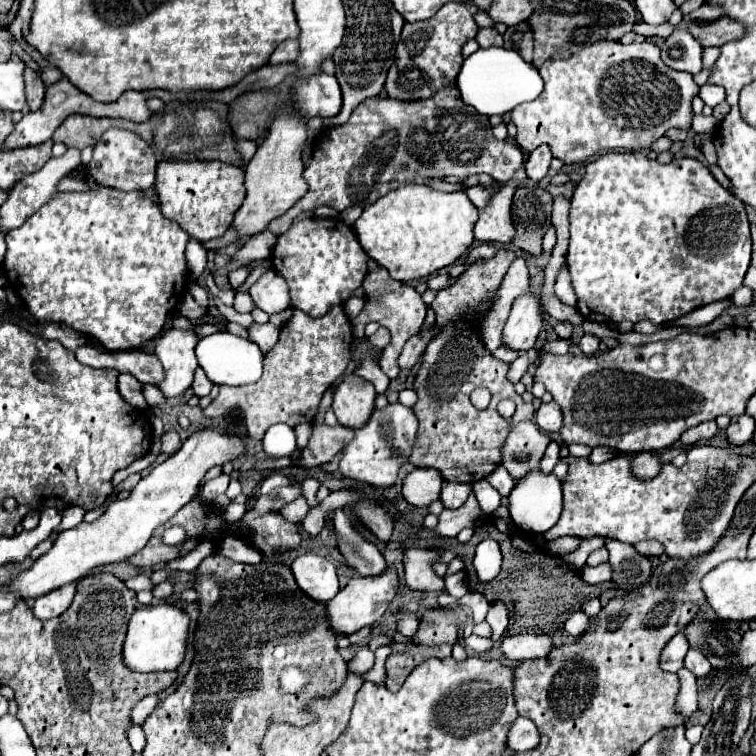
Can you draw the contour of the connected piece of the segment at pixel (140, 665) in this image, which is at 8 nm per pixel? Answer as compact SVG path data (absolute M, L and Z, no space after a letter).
M170 604L160 606L142 606L130 618L128 634L124 642L124 662L136 672L158 672L158 670L176 670L186 654L190 616Z

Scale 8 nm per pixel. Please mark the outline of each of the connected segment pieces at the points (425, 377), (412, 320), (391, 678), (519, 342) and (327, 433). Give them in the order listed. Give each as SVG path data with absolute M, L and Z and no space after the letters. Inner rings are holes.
M498 250L498 254L482 264L472 264L458 276L448 288L440 290L432 302L436 320L442 326L440 334L428 344L414 390L418 402L414 404L414 414L420 422L418 436L410 454L410 464L436 468L448 482L474 484L486 478L502 462L502 444L510 434L510 428L522 420L532 420L534 406L524 404L524 400L514 392L514 384L506 380L508 364L496 360L478 338L478 328L474 326L474 314L486 312L490 306L486 296L500 288L504 274L516 254L510 250ZM460 312L468 316L460 318ZM474 388L488 388L492 392L492 402L486 410L476 410L470 402L470 392ZM504 398L516 402L516 414L512 422L506 422L498 412L496 404Z
M384 268L370 270L366 274L364 282L362 282L362 288L364 288L364 308L354 318L353 323L356 325L357 323L376 322L390 332L390 344L382 350L378 364L388 378L396 378L398 372L400 372L398 356L402 352L402 346L410 336L420 332L420 328L424 324L424 318L426 318L426 304L422 302L420 294L412 286L408 286L404 282L398 282L398 280L392 280L390 274Z
M442 644L442 646L416 646L406 650L404 654L392 654L386 660L386 688L390 692L398 692L402 688L402 684L406 682L408 674L424 660L430 658L448 658L452 654L452 646L450 644Z
M532 290L524 296L520 296L510 312L508 322L504 324L502 340L506 348L526 352L534 348L534 342L542 330L542 308L540 308L540 296Z
M318 424L314 426L310 444L301 450L299 466L302 468L316 468L330 462L333 457L354 438L354 430L344 426L328 426Z

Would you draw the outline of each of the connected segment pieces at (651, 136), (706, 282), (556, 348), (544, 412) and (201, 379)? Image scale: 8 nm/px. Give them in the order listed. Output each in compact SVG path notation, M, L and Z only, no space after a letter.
M600 40L570 58L546 60L538 70L544 78L542 94L512 110L512 120L518 128L516 142L526 152L532 152L540 144L548 144L552 156L564 164L584 164L592 156L608 150L648 150L648 146L670 128L688 132L692 126L692 98L698 96L700 86L694 82L692 74L666 66L660 58L660 48L650 42L624 46L618 40Z
M610 152L594 160L592 164L586 166L586 174L580 180L574 196L572 196L572 206L570 206L570 248L566 254L566 264L572 274L572 284L578 296L578 312L582 314L584 320L592 322L614 322L620 324L622 320L630 322L640 322L648 320L652 324L662 324L670 322L676 318L682 318L684 314L702 308L710 302L730 298L736 288L742 286L744 274L750 264L750 252L752 252L752 242L750 242L750 230L748 230L748 218L744 204L722 184L714 180L710 170L694 160L694 158L674 158L670 164L658 164L656 160L650 160L642 156L642 152Z
M558 339L554 342L542 341L541 349L554 354L566 354L569 350L571 339Z
M556 402L542 404L536 412L536 424L546 432L558 432L562 428L562 412Z
M198 368L198 370L196 370L196 374L194 374L192 390L194 390L194 394L196 394L198 398L208 396L208 394L210 394L210 390L212 390L212 382L206 378L206 374L204 374L204 370L202 370L202 368Z

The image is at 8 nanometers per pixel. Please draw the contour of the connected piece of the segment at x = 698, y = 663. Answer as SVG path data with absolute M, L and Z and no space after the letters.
M688 650L686 658L684 658L684 666L696 676L696 678L706 678L712 670L710 662L706 660L706 656L700 650Z

